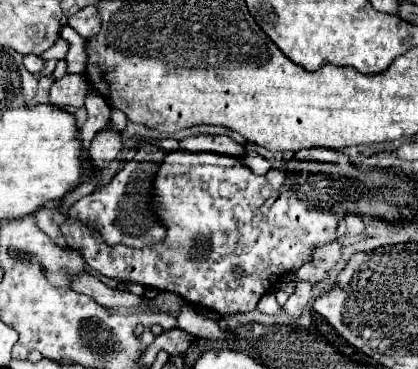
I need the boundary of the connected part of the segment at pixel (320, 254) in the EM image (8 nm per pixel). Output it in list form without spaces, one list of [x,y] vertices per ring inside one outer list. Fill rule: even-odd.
[[[330,242],[330,244],[324,244],[320,248],[316,246],[312,256],[310,256],[310,262],[304,264],[304,268],[297,271],[296,280],[290,282],[280,281],[275,290],[278,291],[287,286],[296,286],[296,283],[300,280],[306,280],[310,284],[326,280],[330,268],[340,260],[340,250],[342,250],[340,242]]]

